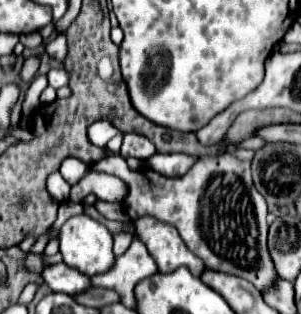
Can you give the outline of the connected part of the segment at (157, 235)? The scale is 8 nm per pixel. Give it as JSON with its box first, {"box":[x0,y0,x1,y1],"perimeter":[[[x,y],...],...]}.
{"box":[133,218,205,278],"perimeter":[[[141,218],[133,224],[139,240],[147,244],[149,254],[155,258],[159,272],[169,274],[179,266],[187,266],[191,274],[201,278],[201,274],[205,272],[205,264],[185,246],[175,226],[155,222],[153,218]]]}

